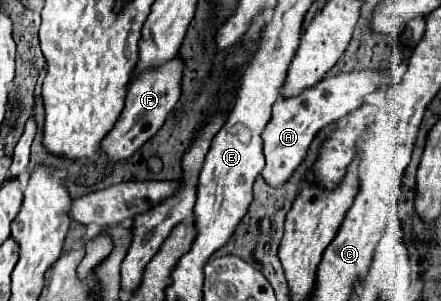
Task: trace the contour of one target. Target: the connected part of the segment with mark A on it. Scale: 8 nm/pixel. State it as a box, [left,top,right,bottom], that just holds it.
[263,67,401,187]

